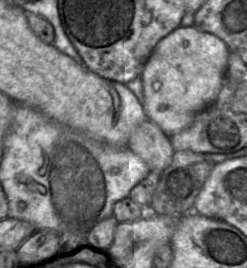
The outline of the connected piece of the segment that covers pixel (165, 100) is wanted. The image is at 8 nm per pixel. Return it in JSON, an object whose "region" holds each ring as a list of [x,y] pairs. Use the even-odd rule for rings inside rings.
{"region":[[[179,26],[161,39],[148,58],[141,75],[143,110],[171,137],[188,127],[197,114],[213,103],[221,90],[230,50],[217,36],[197,27]]]}

